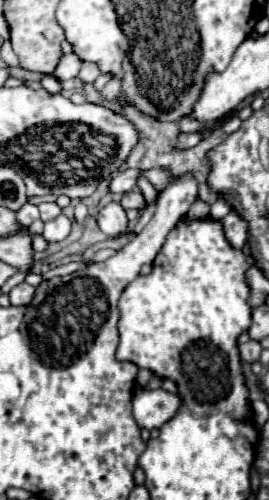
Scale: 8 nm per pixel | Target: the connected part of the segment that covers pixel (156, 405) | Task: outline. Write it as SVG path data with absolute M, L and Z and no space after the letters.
M137 389L133 393L133 415L139 427L159 429L181 407L181 397L165 389Z

